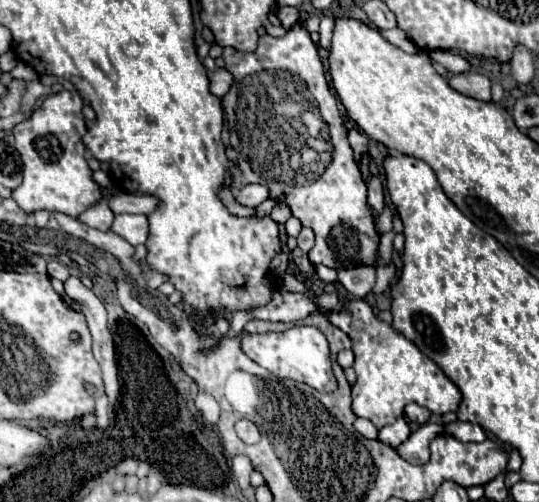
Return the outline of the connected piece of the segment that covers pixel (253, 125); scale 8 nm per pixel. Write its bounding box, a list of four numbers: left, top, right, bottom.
[222,21,380,271]

